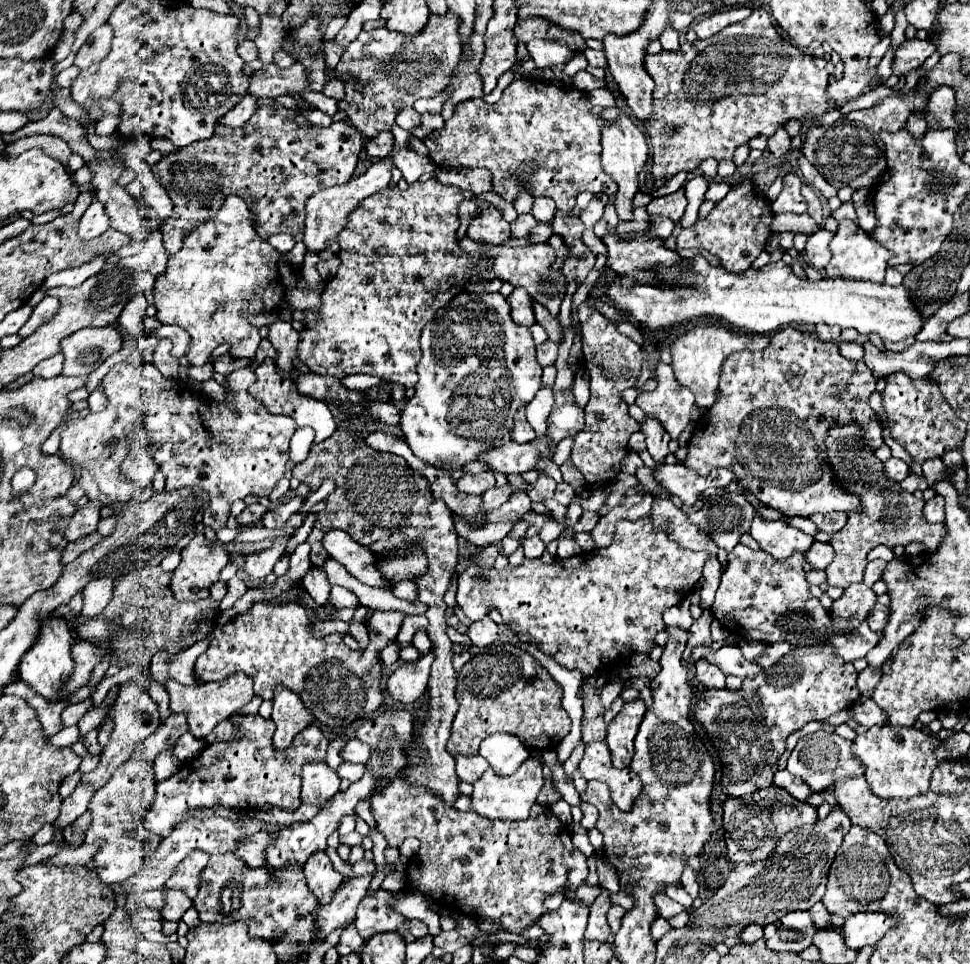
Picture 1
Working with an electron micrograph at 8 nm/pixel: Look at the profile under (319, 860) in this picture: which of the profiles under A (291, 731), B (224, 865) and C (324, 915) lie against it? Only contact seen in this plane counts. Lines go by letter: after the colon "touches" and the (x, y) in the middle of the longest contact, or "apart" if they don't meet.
A: apart
B: touches (309, 887)
C: touches (332, 897)

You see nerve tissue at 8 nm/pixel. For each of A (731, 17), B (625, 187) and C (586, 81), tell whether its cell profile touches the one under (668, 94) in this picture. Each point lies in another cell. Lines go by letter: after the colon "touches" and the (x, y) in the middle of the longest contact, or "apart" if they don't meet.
A: touches (727, 26)
B: touches (647, 140)
C: apart

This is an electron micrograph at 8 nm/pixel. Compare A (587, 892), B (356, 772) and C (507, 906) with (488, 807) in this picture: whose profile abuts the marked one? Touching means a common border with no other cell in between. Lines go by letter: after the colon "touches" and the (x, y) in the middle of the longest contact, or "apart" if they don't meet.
A: apart
B: apart
C: touches (504, 819)

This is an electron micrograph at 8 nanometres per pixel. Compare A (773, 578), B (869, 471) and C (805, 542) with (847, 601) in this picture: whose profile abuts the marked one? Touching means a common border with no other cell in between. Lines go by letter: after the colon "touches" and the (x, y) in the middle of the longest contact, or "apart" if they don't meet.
A: touches (842, 633)
B: touches (852, 584)
C: apart

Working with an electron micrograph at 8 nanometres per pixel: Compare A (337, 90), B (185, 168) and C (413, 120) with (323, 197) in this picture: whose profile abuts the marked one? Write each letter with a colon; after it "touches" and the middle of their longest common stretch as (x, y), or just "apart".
A: apart
B: touches (313, 194)
C: touches (401, 127)

